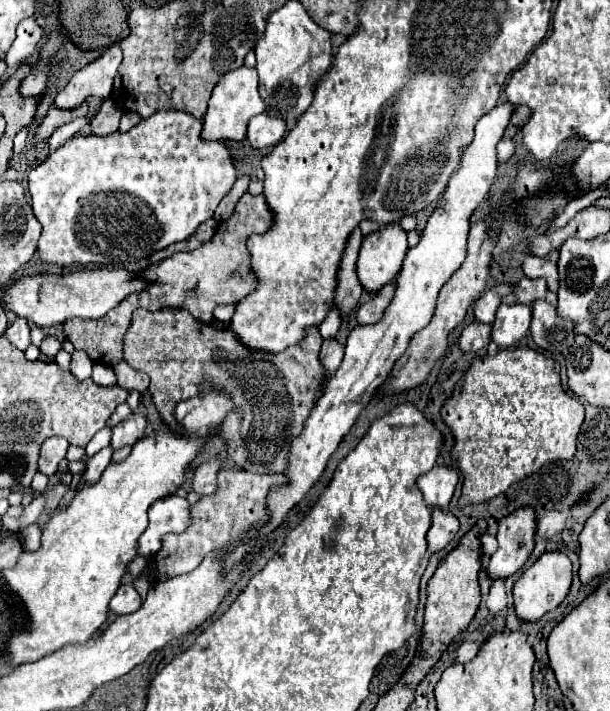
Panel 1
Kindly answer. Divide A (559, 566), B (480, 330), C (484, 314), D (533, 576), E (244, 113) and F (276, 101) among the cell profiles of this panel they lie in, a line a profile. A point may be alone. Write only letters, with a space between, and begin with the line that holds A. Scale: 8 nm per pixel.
A D
B
C
E
F

